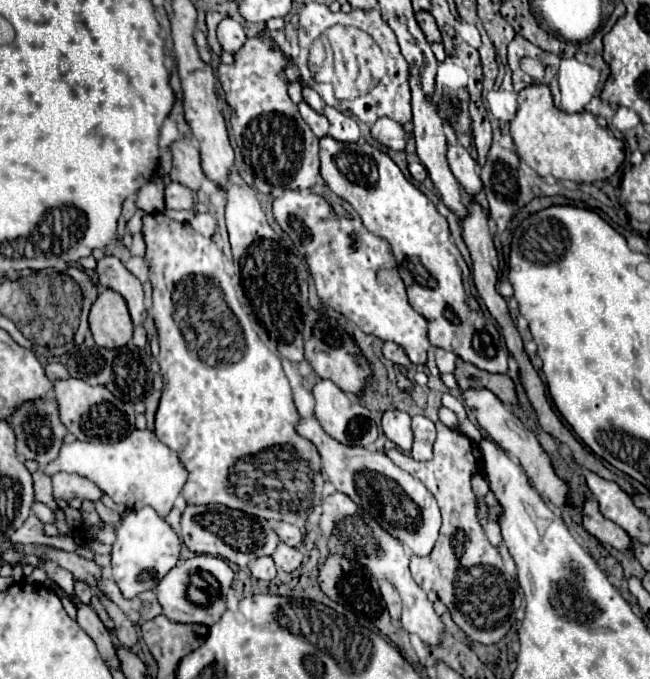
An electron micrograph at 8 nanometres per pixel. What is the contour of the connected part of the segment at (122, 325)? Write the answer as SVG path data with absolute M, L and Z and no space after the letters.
M104 290L90 308L90 332L100 348L120 348L132 338L126 302L114 290Z

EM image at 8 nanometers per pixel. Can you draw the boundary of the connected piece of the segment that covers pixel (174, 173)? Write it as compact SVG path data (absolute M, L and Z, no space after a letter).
M182 136L180 140L170 144L170 154L172 154L170 178L174 182L188 186L190 190L198 190L204 180L204 172L200 168L200 154L194 140L190 136Z

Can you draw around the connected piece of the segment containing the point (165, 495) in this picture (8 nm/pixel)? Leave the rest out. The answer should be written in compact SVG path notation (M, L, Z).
M148 428L134 430L128 438L116 444L94 444L94 442L72 442L60 448L60 456L50 462L44 472L52 476L54 472L76 472L92 480L104 494L108 494L116 504L124 504L128 510L140 510L152 506L160 518L168 516L180 490L186 482L186 468L172 448L162 444L156 434Z

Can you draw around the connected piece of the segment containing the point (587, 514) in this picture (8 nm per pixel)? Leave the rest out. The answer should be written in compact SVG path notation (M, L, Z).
M586 500L584 504L584 518L582 518L584 528L598 538L602 544L608 544L612 548L616 548L618 552L632 552L628 550L628 542L632 542L632 538L626 534L624 528L616 526L612 520L604 518L598 510L598 502L596 500Z

